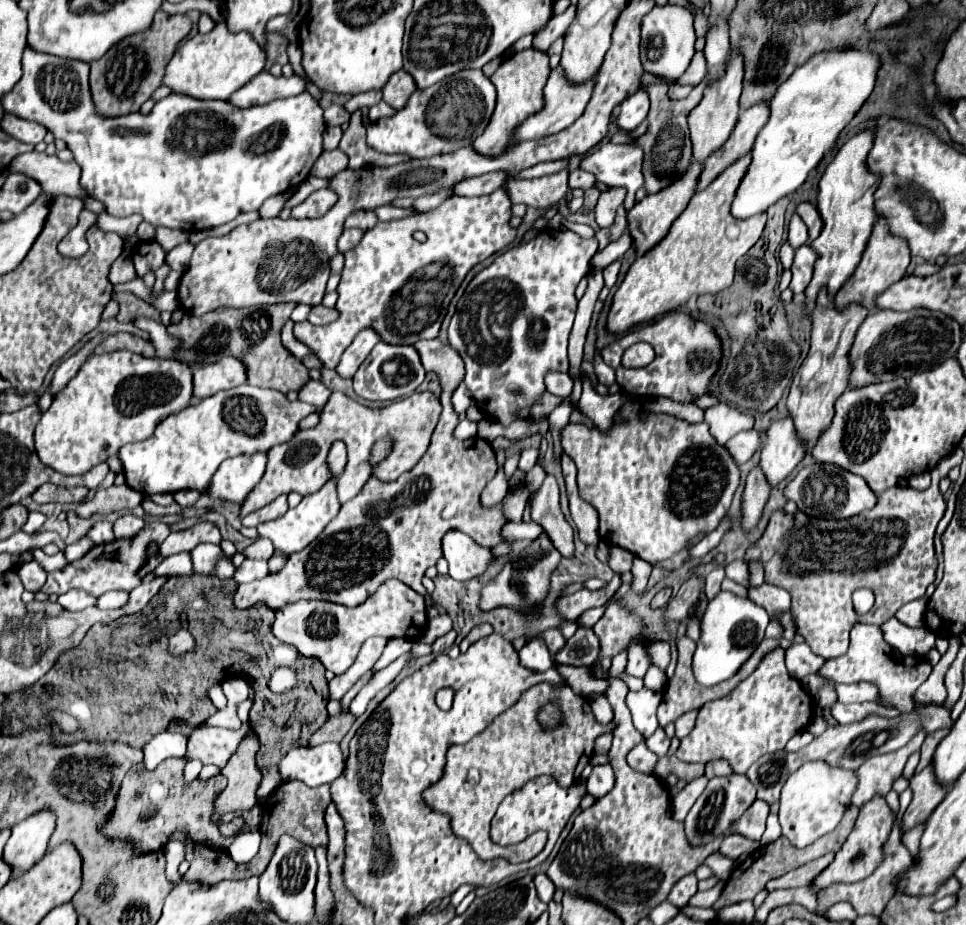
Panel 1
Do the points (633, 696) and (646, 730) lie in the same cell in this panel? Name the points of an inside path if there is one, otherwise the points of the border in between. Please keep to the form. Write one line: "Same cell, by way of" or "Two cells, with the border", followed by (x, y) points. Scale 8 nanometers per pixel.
Same cell, by way of (640, 714)

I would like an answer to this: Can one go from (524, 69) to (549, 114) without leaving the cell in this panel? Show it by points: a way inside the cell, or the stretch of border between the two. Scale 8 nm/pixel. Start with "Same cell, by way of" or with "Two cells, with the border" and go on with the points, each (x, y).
Two cells, with the border (509, 146), (514, 129), (526, 117), (536, 113), (536, 111), (540, 111), (541, 106), (543, 106), (543, 90), (548, 82), (551, 71)

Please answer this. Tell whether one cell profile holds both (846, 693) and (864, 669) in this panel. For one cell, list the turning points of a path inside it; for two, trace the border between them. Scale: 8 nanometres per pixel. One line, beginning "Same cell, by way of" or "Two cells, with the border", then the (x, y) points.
Two cells, with the border (835, 683), (874, 683), (878, 687), (878, 701), (882, 704), (890, 703), (894, 708)

